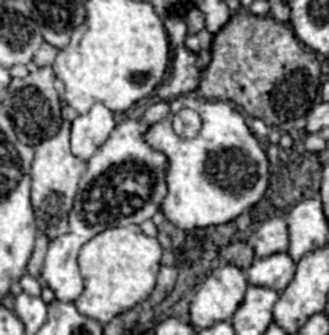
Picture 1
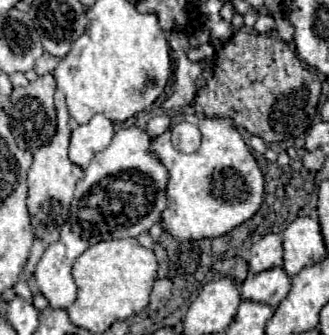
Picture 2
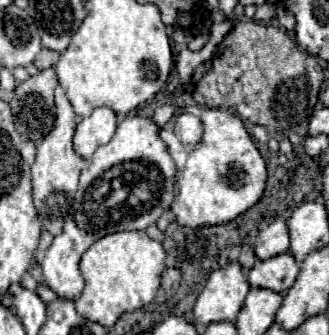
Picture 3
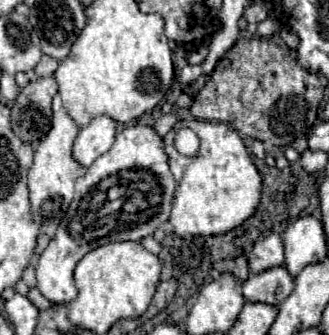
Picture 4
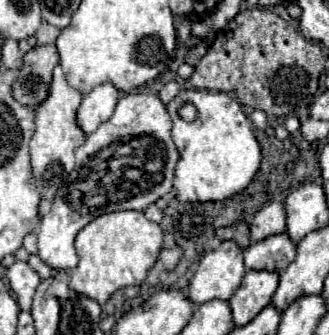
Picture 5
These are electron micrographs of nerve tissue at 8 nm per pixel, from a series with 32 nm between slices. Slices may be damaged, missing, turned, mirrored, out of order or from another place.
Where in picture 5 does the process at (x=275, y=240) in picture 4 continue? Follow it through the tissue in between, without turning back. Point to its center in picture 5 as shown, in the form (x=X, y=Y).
(x=271, y=220)

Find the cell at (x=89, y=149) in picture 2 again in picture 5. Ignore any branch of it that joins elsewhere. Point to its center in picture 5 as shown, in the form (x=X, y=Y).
(x=98, y=105)

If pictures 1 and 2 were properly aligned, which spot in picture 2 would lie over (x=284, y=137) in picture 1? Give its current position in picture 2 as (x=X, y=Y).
(x=282, y=156)

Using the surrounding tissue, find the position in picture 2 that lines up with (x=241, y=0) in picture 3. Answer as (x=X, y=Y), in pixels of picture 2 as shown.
(x=241, y=10)

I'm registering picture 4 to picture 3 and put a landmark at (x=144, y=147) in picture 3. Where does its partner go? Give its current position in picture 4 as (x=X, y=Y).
(x=142, y=159)

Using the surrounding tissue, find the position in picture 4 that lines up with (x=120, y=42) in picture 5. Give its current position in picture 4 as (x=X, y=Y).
(x=118, y=73)

